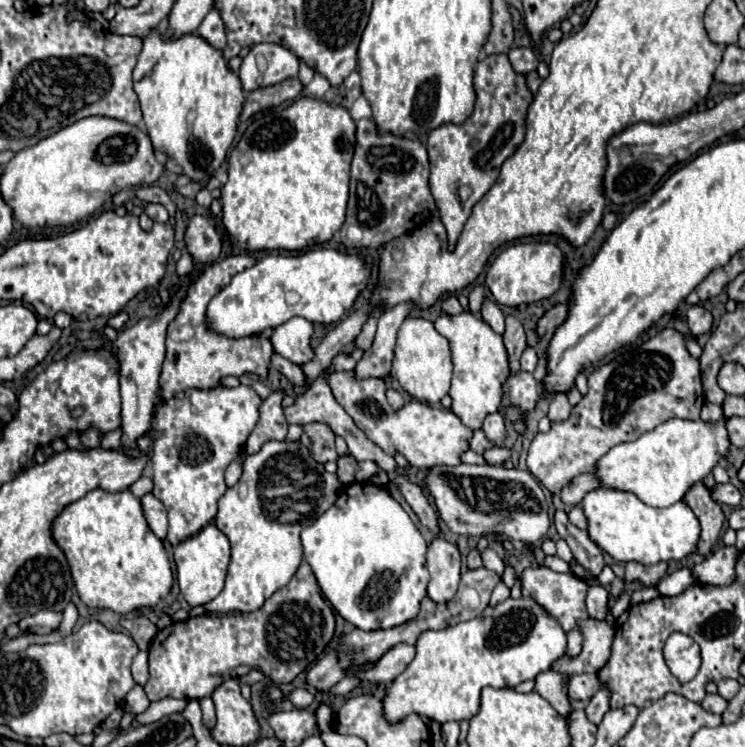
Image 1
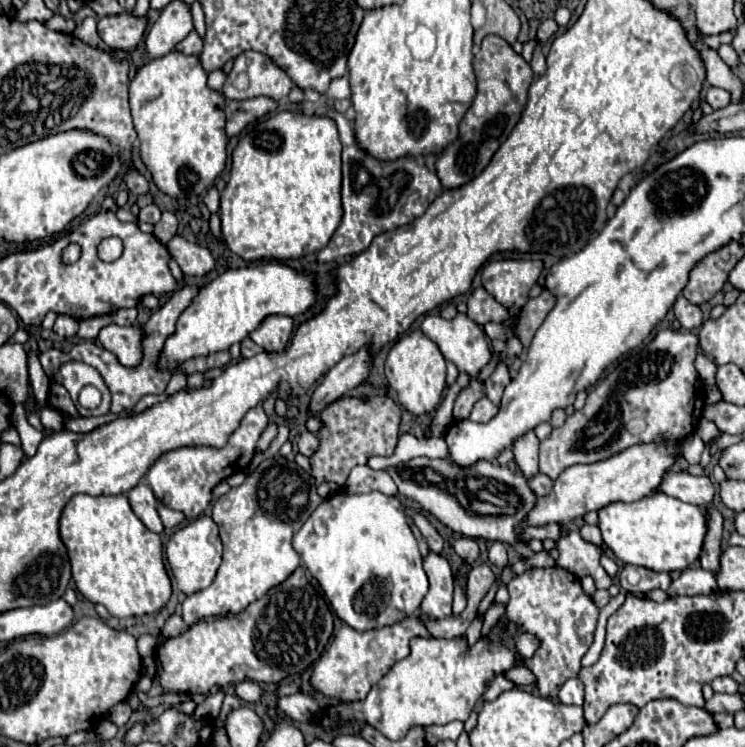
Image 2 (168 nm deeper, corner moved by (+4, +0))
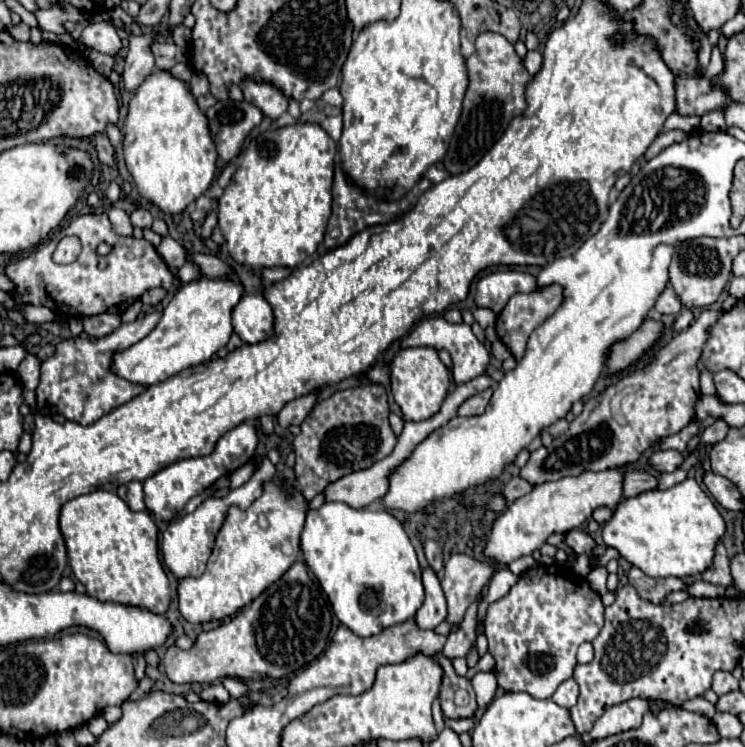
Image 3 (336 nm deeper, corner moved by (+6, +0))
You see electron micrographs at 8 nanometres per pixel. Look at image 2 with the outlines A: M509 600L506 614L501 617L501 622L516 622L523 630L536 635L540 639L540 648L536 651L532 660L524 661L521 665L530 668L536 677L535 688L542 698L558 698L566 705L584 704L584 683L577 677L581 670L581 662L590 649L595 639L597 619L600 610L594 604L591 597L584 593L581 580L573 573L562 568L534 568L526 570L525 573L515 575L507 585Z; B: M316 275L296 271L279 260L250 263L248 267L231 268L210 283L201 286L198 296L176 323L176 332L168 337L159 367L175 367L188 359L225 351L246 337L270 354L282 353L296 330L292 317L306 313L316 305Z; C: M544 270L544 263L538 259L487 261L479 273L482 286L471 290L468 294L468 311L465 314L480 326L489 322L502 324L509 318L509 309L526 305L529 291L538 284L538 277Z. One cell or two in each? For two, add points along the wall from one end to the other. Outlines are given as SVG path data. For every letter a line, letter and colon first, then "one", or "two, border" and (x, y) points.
A: two, border (576, 676), (569, 677), (559, 687), (557, 697)
B: two, border (291, 317), (287, 315), (271, 315), (250, 335)
C: two, border (482, 286), (495, 298), (508, 309)

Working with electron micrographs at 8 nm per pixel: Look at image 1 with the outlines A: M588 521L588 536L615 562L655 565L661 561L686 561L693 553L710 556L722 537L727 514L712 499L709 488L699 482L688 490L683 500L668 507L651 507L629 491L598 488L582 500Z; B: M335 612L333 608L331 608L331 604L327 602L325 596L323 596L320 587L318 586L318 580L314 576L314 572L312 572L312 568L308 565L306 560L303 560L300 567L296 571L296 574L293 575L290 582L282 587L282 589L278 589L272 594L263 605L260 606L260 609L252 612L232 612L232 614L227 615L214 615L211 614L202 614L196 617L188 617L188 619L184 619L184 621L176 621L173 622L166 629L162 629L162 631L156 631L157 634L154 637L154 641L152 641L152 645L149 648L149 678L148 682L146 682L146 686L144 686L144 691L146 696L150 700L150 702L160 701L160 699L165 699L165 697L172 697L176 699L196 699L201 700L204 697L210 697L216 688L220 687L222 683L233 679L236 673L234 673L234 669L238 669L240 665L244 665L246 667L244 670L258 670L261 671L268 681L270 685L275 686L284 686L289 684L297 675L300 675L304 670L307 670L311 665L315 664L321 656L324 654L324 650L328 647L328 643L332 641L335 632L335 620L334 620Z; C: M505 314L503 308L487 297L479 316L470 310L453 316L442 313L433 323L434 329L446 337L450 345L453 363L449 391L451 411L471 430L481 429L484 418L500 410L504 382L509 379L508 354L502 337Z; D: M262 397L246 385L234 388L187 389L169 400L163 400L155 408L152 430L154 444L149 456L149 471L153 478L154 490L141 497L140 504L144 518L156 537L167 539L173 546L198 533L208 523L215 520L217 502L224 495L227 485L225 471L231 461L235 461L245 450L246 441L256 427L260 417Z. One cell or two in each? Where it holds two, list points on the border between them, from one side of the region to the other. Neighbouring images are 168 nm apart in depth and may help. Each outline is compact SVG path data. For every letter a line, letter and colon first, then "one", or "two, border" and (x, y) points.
A: two, border (683, 499), (683, 502), (699, 521), (700, 531), (696, 543), (697, 551)
B: one
C: two, border (480, 315), (496, 332), (501, 334)
D: two, border (151, 493), (163, 504), (166, 511), (168, 525), (165, 538)

